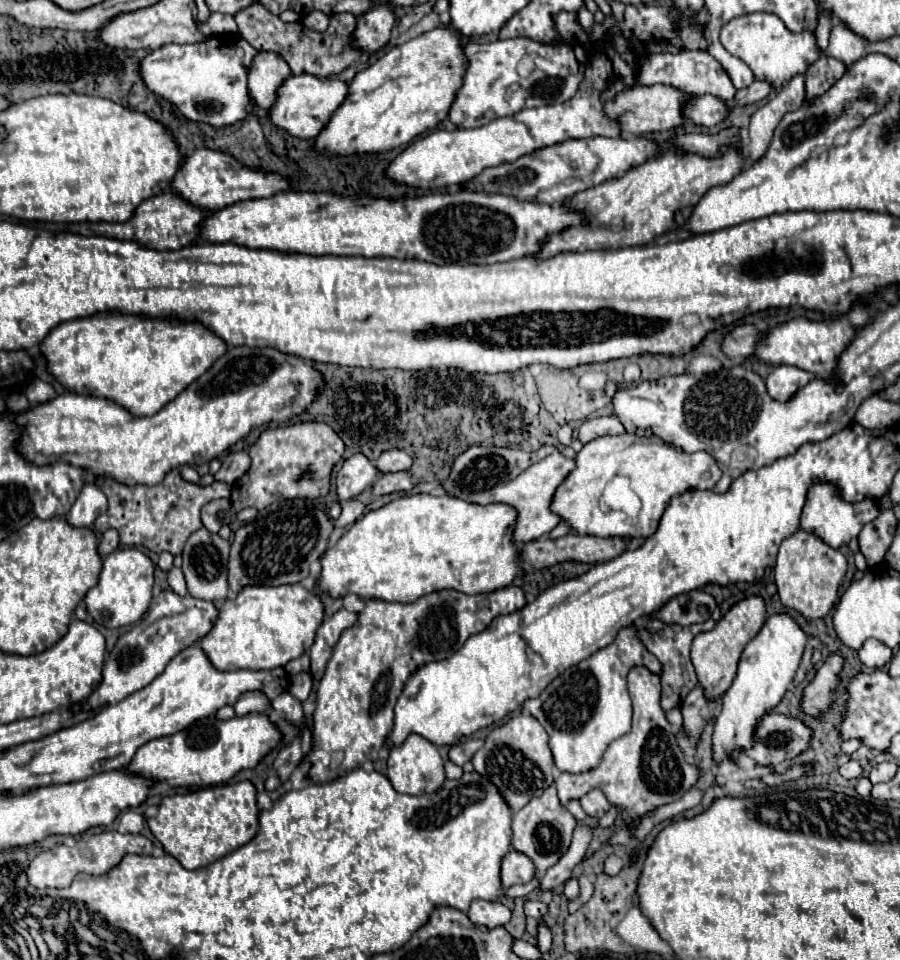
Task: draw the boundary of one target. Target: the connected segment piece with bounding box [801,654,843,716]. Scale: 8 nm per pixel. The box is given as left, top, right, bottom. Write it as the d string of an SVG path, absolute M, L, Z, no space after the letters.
M833 654L825 660L825 664L817 670L813 682L805 688L803 696L803 710L807 714L819 714L823 712L831 700L833 700L833 690L839 682L839 670L843 666L843 658L839 654Z

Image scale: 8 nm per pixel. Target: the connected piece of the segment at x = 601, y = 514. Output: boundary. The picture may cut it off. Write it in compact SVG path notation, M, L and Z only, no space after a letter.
M619 434L591 440L575 456L577 468L565 478L553 498L557 512L579 534L649 538L669 498L687 490L709 490L721 478L721 468L707 452L687 454L659 436Z

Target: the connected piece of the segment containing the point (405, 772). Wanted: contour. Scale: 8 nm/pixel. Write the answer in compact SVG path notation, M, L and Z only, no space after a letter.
M419 734L409 736L401 746L391 748L387 760L387 778L393 788L401 794L431 794L437 792L445 782L445 768L439 750Z

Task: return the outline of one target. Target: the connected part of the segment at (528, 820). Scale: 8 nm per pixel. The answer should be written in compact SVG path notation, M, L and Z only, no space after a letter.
M555 786L547 788L543 792L543 796L539 796L537 800L531 800L525 808L521 808L515 818L513 818L513 824L511 824L511 830L513 830L513 836L511 836L511 848L529 856L535 864L535 878L527 884L517 884L517 886L511 886L505 890L507 896L513 896L513 898L525 898L529 892L533 892L537 886L539 886L539 880L545 876L545 872L557 864L557 860L567 852L569 844L571 844L571 838L573 838L573 830L575 830L577 822L573 820L571 812L567 808L561 808L559 800L557 800L557 794L555 794Z

